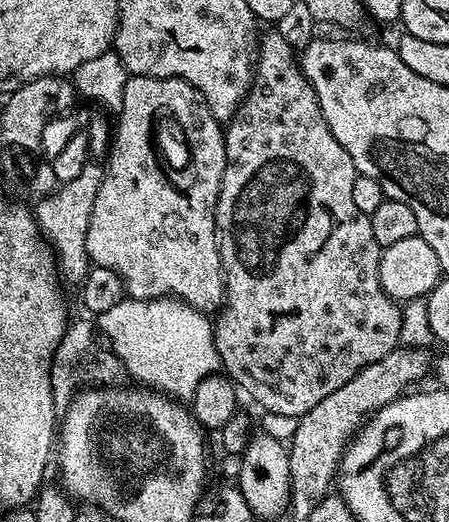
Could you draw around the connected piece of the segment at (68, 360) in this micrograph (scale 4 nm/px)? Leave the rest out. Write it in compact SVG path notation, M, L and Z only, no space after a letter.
M89 317L82 318L75 322L72 320L68 324L64 337L56 349L52 371L52 395L53 403L59 409L66 408L82 388L121 387L129 379L126 365L100 340L96 322Z

